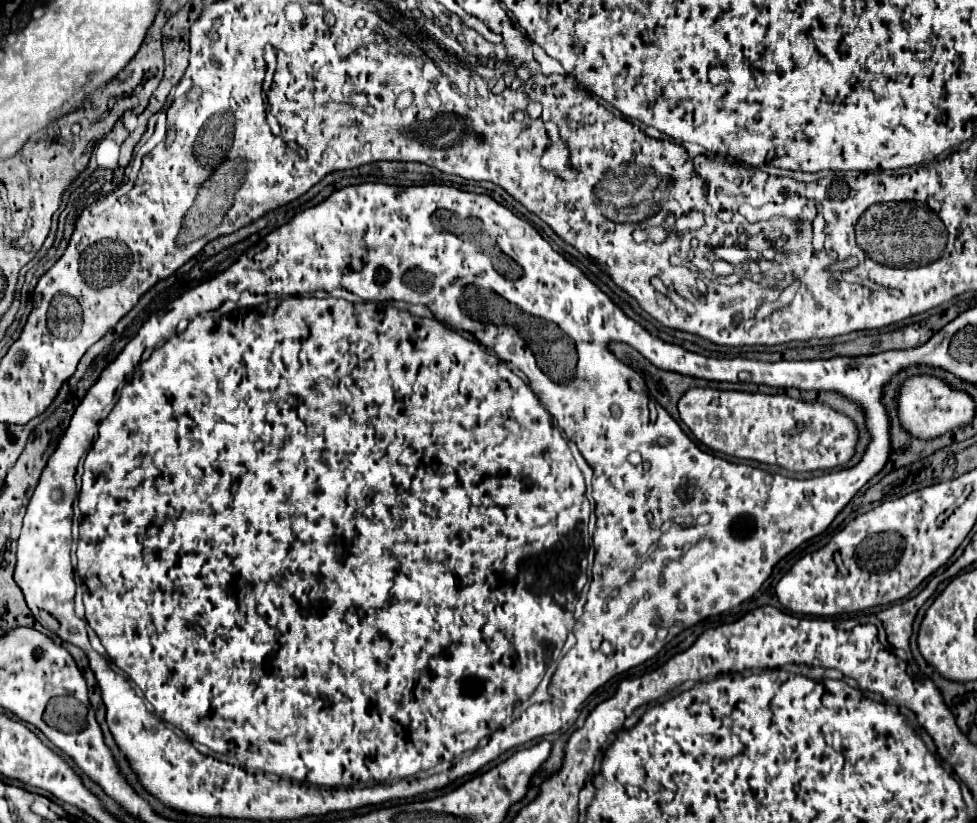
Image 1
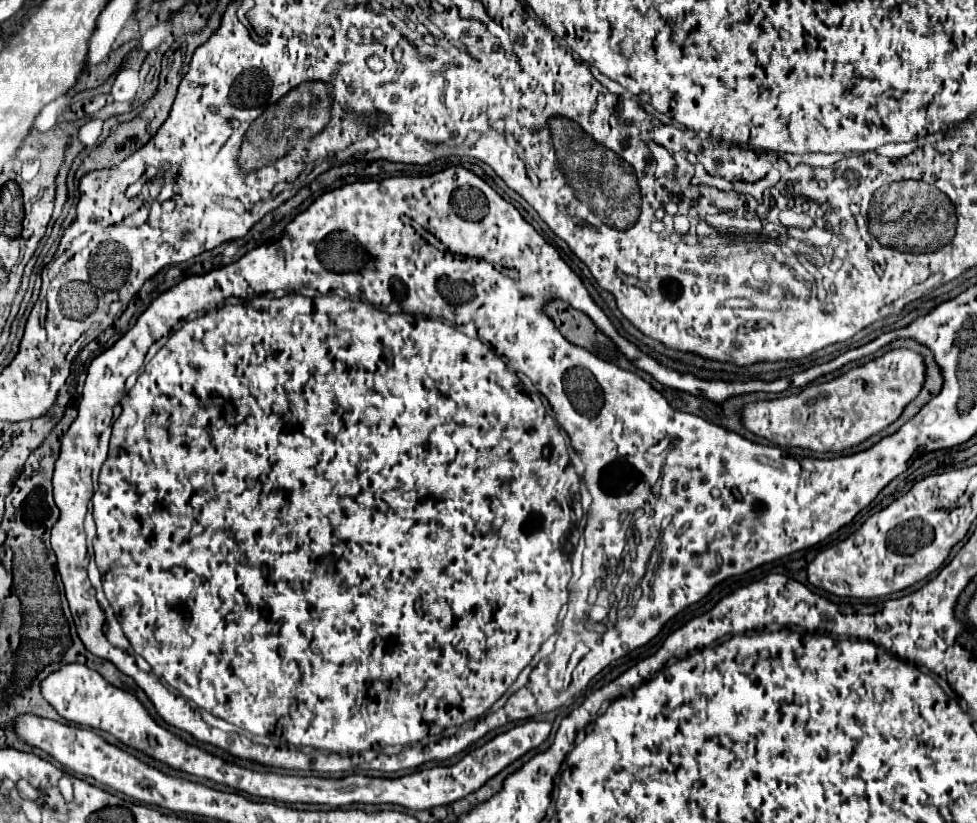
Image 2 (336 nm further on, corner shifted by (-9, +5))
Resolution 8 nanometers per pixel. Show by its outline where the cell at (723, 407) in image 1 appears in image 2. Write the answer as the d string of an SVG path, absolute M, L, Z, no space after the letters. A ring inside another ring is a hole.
M891 349L885 355L881 355L877 359L871 359L869 363L865 363L861 367L855 367L855 369L847 371L845 375L841 375L833 381L805 387L797 395L777 397L773 401L759 401L759 403L747 405L741 413L741 417L743 417L743 425L749 431L773 441L779 447L789 447L791 445L791 447L811 449L811 451L817 451L817 453L839 453L847 447L859 445L861 441L869 439L877 431L891 425L901 415L905 405L911 403L919 395L923 383L925 383L925 361L923 361L923 357L915 351L911 351L911 349Z

